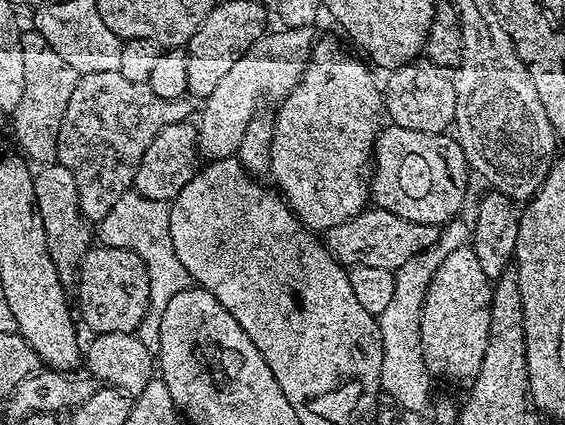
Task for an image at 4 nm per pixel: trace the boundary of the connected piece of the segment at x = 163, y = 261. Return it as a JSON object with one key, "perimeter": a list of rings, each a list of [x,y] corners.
{"perimeter":[[[125,192],[98,223],[98,238],[103,245],[132,250],[144,262],[148,273],[148,299],[146,313],[138,327],[138,337],[150,348],[159,343],[160,314],[166,304],[179,290],[189,289],[190,286],[188,273],[182,268],[172,247],[168,232],[168,211],[169,207],[165,203],[144,198],[135,192]]]}

